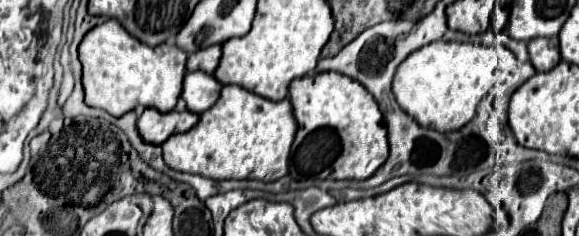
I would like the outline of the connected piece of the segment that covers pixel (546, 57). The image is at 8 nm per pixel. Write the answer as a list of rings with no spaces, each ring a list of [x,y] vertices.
[[[557,37],[531,39],[527,49],[529,49],[529,59],[531,59],[531,65],[535,67],[535,71],[549,71],[561,61]]]

